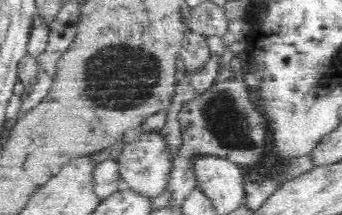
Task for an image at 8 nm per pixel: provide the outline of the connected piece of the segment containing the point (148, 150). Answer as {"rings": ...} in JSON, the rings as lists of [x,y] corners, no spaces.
{"rings":[[[163,128],[157,131],[143,131],[136,140],[125,144],[118,152],[117,160],[120,163],[122,179],[143,195],[158,196],[168,187],[174,166],[171,147],[171,141],[164,135]]]}

